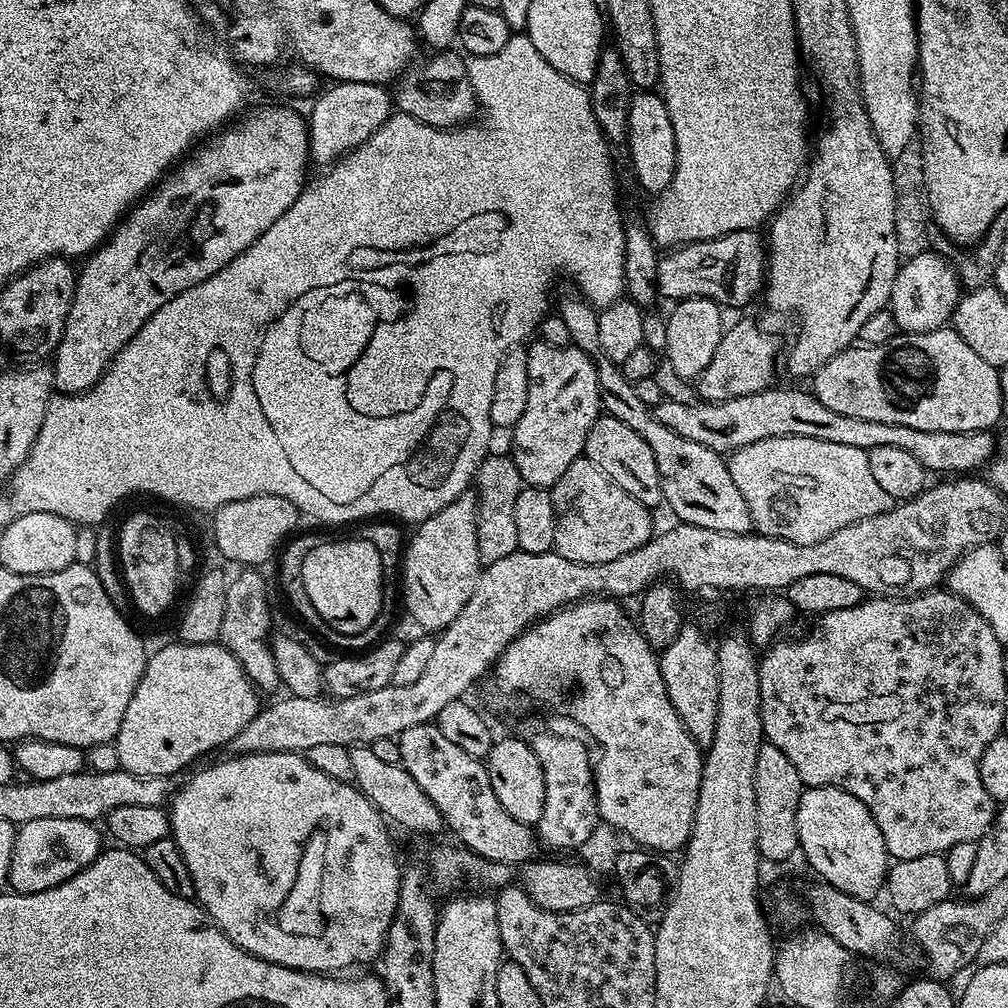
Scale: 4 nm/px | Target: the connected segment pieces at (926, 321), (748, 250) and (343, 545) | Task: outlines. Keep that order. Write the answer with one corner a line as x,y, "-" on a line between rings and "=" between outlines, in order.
927,250
916,257
905,259
901,263
898,274
894,278
894,290
890,307
894,318
898,322
901,333
906,332
929,332
930,330
938,330
945,327
952,319
952,312
956,309
962,295
962,285
955,267
952,268
939,256
934,250
=
759,231
731,232
713,240
681,244
665,252
668,253
665,256
663,253
656,262
656,286
659,295
671,302
706,298
725,309
744,308
765,287
766,244
=
366,538
330,540
311,550
302,562
301,576
315,610
331,631
344,635
365,632
373,627
384,608
386,581
378,550

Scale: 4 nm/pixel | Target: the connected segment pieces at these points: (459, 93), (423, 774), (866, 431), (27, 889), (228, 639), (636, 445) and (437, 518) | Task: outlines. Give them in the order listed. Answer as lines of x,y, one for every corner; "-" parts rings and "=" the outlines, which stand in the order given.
440,50
432,54
424,68
410,73
394,88
394,104
403,115
435,128
458,128
467,125
471,121
468,119
475,112
477,115
478,105
474,86
468,77
465,57
456,50
=
434,722
410,726
410,730
398,739
400,763
410,778
426,790
426,798
438,806
445,829
449,833
452,831
463,847
491,864
509,866
527,865
537,855
535,831
502,810
502,802
498,802
498,794
494,794
494,786
490,786
490,774
481,757
466,754
466,750
454,746
454,742
448,741
=
773,386
729,400
695,403
665,398
655,405
654,415
662,426
674,430
674,434
682,434
682,438
690,438
690,442
702,442
702,446
710,446
710,450
721,454
737,452
742,446
750,446
766,438
797,436
865,450
874,446
898,446
898,450
906,450
918,458
918,462
922,462
922,466
932,474
972,474
975,468
983,469
997,455
996,440
991,431
914,430
914,426
894,426
886,422
869,422
866,418
850,418
847,414
830,410
830,406
822,406
811,391
804,389
803,392
800,388
=
34,818
34,822
26,822
16,828
16,837
12,847
10,858
10,870
8,871
7,887
13,893
25,896
26,894
38,894
42,890
50,890
78,874
90,862
100,857
102,843
100,844
100,832
95,823
90,820
78,818
=
244,570
237,580
233,579
228,585
226,594
226,614
222,614
222,630
219,643
230,654
248,676
248,680
261,693
272,692
281,687
280,675
274,666
274,654
270,637
272,629
272,608
268,605
268,584
259,576
259,571
=
601,414
594,422
594,426
590,426
590,434
586,434
583,459
594,462
594,466
598,466
598,470
602,470
606,478
622,486
622,490
626,490
630,498
638,498
642,506
656,510
656,507
664,504
658,462
654,462
654,450
650,450
650,446
642,442
642,434
630,430
626,422
=
471,491
462,493
450,506
438,510
430,518
419,521
417,530
407,541
402,553
402,604
424,628
447,628
462,606
470,602
474,586
482,571
476,537
476,497

